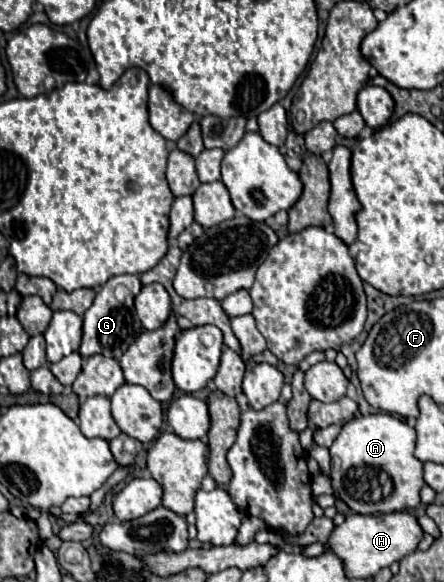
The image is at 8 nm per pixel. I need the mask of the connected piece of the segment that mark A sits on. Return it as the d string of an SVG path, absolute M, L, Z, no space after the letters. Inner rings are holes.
M391 414L359 416L343 424L331 450L331 480L339 498L357 514L413 510L425 486L423 462L413 456L415 428Z

